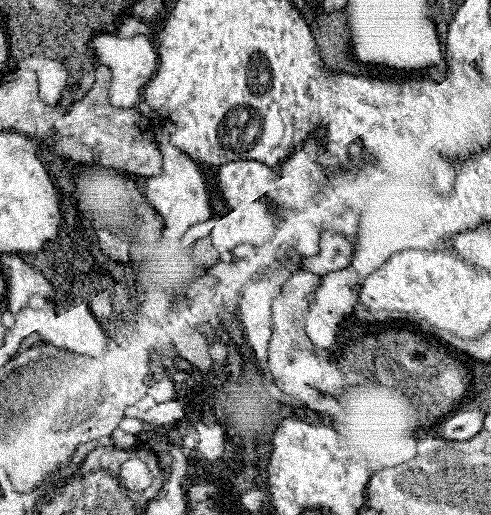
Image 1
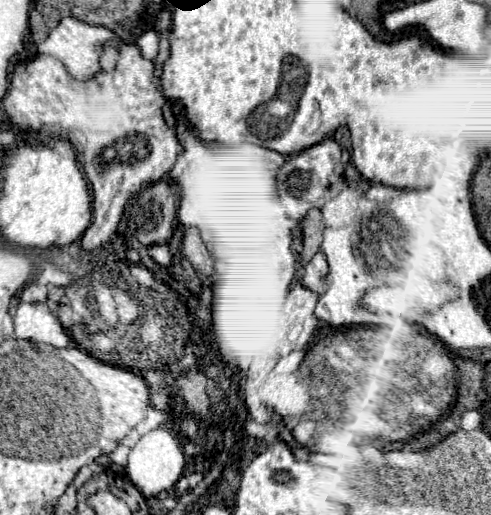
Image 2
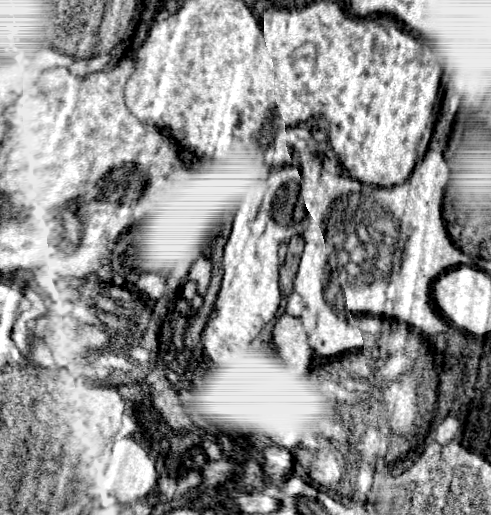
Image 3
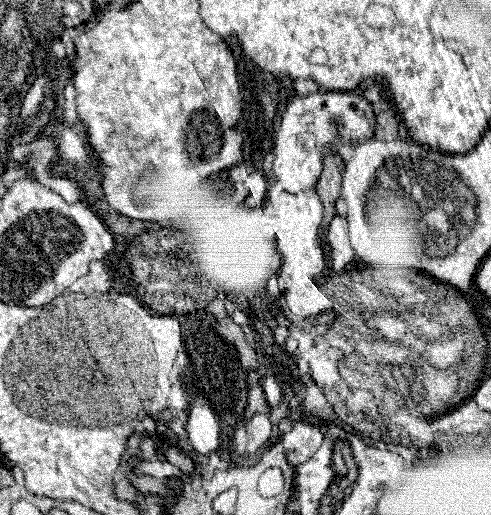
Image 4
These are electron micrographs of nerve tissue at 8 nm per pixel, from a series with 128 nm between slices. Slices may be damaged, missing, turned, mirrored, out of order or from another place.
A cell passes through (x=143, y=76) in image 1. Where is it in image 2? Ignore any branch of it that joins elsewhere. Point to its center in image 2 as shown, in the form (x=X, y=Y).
(x=148, y=42)

